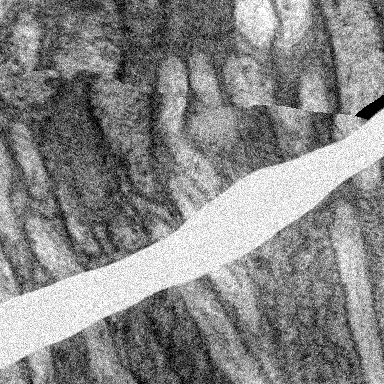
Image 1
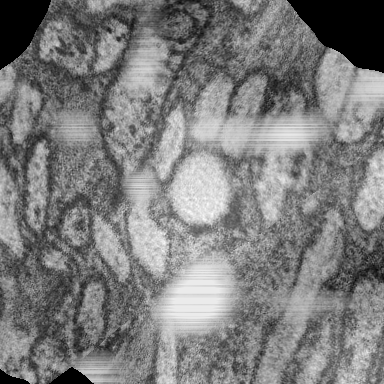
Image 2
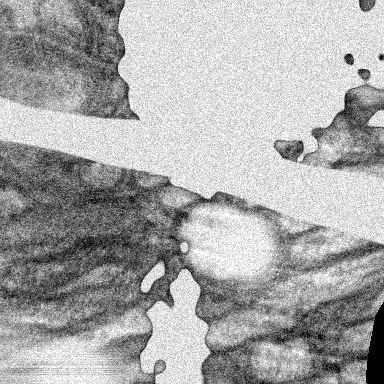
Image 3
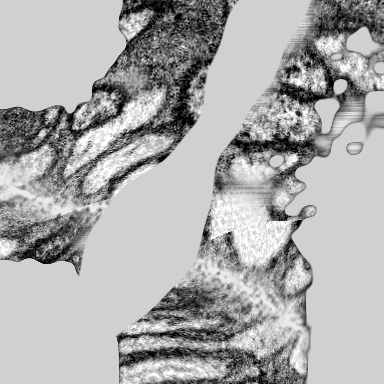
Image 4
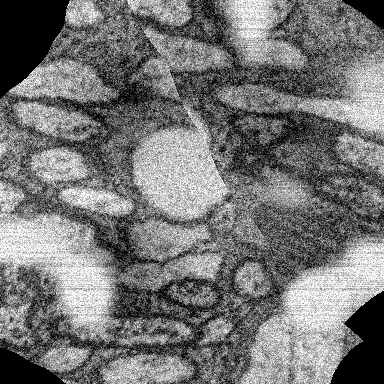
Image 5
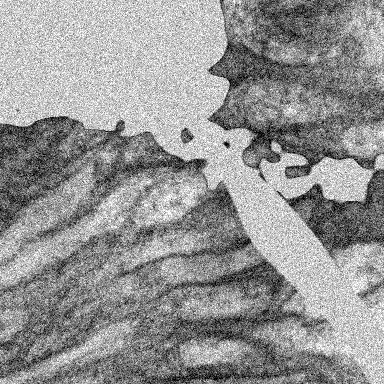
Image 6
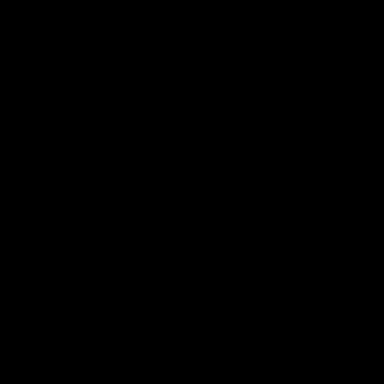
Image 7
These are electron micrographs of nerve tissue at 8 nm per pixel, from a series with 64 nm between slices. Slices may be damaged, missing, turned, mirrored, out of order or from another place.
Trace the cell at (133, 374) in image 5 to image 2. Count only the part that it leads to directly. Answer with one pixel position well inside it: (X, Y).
(0, 196)

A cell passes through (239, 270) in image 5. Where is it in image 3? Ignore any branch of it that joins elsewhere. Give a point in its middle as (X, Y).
(104, 173)

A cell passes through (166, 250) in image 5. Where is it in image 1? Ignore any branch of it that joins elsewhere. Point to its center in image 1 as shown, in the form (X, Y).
(231, 280)

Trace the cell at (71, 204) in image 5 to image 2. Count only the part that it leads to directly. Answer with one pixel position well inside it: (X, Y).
(173, 141)

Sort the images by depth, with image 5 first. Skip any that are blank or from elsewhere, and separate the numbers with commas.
5, 3, 4, 2, 1, 6

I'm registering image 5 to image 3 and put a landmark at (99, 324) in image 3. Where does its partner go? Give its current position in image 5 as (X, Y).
(309, 116)

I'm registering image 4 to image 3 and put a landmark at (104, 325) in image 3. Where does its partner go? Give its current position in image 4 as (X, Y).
(174, 317)

